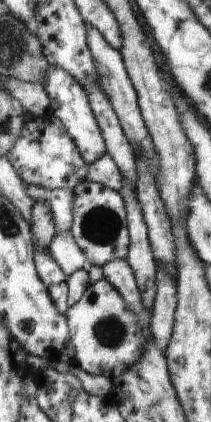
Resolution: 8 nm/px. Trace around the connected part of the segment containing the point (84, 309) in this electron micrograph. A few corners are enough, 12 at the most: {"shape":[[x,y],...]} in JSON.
{"shape":[[91,283],[65,316],[75,363],[119,379],[146,337],[119,290]]}

